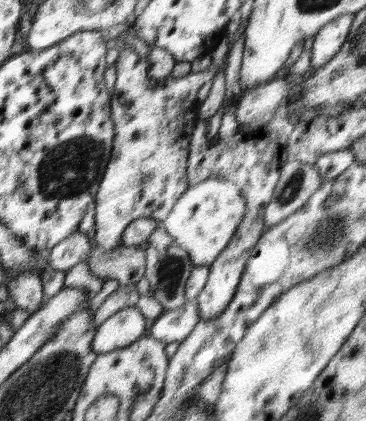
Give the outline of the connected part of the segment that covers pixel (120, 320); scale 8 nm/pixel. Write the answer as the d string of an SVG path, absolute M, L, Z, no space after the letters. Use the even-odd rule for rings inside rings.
M132 306L116 312L98 327L94 349L99 355L135 344L146 330L146 319L138 308Z

